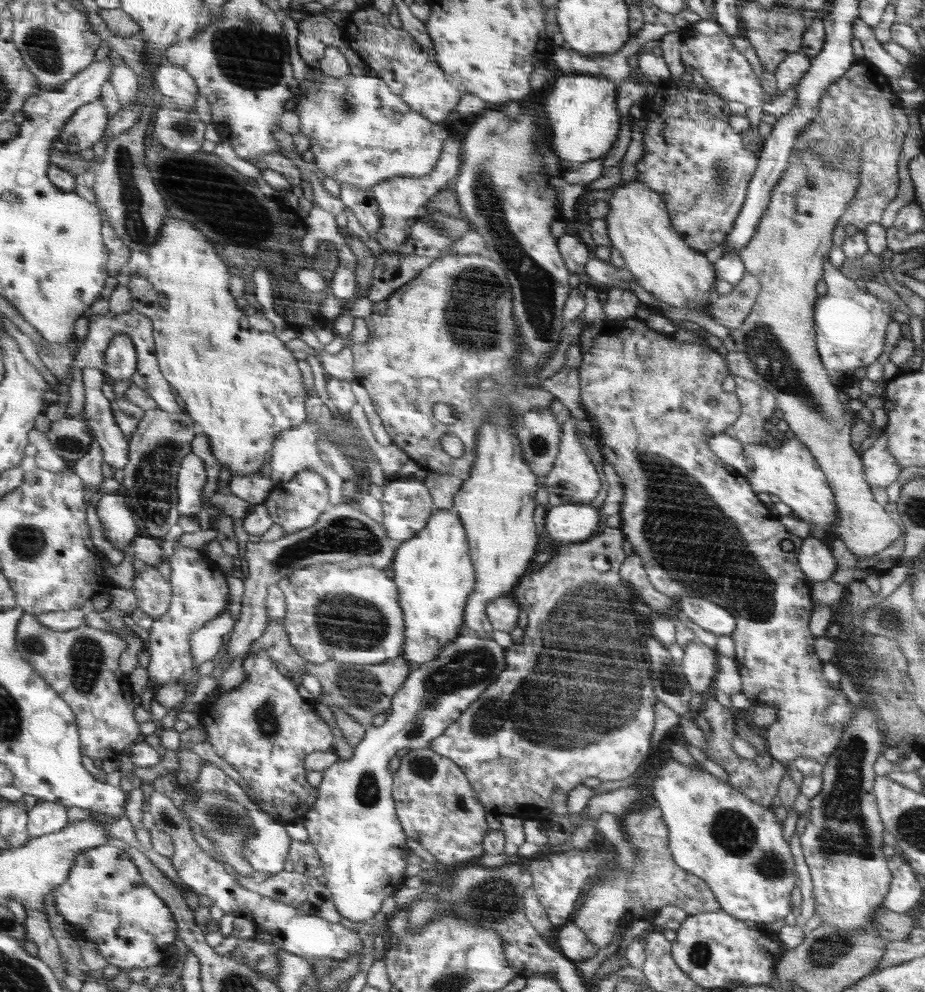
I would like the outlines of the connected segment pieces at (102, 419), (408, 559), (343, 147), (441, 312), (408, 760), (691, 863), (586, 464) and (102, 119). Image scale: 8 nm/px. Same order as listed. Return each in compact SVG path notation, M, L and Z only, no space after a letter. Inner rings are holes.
M94 366L84 368L83 374L87 390L87 399L83 414L79 417L88 420L87 423L94 428L96 438L100 440L100 444L105 452L105 463L124 471L130 463L131 441L126 438L124 430L122 430L122 428L118 426L118 422L116 422L115 411L112 406L113 400L110 400L108 395L103 391L103 386L109 381L108 376L103 368L98 369Z
M438 509L427 526L396 549L390 574L398 588L399 608L404 614L406 642L401 657L418 667L432 662L456 636L464 632L468 596L476 586L475 565L462 521L454 509Z
M310 69L302 86L296 89L294 112L300 117L300 134L310 140L310 153L318 170L326 178L332 178L339 185L352 184L362 190L371 190L376 184L394 176L414 176L422 178L430 174L440 159L444 140L450 132L440 122L431 121L402 100L396 93L386 88L386 82L371 75L346 75L334 77Z
M460 253L448 254L448 256L441 256L438 259L434 259L427 268L424 268L424 270L416 276L416 278L413 278L410 282L404 284L404 286L396 289L390 297L375 302L370 316L363 318L369 330L368 339L364 343L351 346L354 376L356 376L355 379L368 391L374 404L374 408L381 418L386 432L390 435L391 442L396 444L402 452L406 452L408 459L416 462L416 464L426 471L426 473L456 476L462 481L466 481L471 476L477 462L476 452L478 451L478 448L476 448L476 444L478 443L479 431L480 428L488 422L488 410L476 400L476 396L480 393L476 384L490 374L506 370L506 368L512 368L512 366L518 362L518 356L520 356L518 329L516 329L515 316L512 315L512 310L514 310L512 291L510 290L508 280L506 280L504 270L502 270L496 262L492 262L490 258L481 256L481 254ZM437 402L444 402L448 405L452 405L455 408L455 412L457 412L457 422L454 422L453 424L444 424L437 420L433 415L433 406ZM444 434L454 434L456 438L462 440L464 446L464 454L462 454L462 456L455 458L449 456L449 454L446 454L446 452L442 450L440 438L442 438Z
M429 747L410 750L393 773L392 793L408 838L417 839L438 862L453 865L484 854L483 840L488 832L486 814L467 775L455 761Z
M672 757L664 758L664 761L660 758L660 762L656 764L656 768L652 770L650 792L652 792L657 806L663 811L663 819L667 824L668 832L670 832L670 849L676 864L680 865L680 868L704 880L715 894L715 898L719 901L720 908L723 911L730 913L730 915L740 920L754 920L754 922L774 922L774 920L778 921L778 918L784 918L786 914L790 914L790 900L786 900L786 898L790 898L790 892L796 888L796 868L794 868L794 858L790 854L788 842L784 840L784 834L782 834L782 824L780 824L780 819L776 818L772 806L760 806L760 804L756 804L756 801L753 801L750 797L744 795L743 792L740 792L739 789L732 787L729 781L725 782L704 769L685 766Z
M572 416L564 422L563 442L560 447L559 459L556 465L551 469L546 480L546 492L548 493L549 506L561 506L564 504L586 504L596 498L600 490L600 480L594 470L592 462L588 459L584 448L580 446L576 438L576 428Z
M102 98L79 108L79 112L62 130L60 140L68 147L68 152L78 153L94 148L109 128L108 110Z

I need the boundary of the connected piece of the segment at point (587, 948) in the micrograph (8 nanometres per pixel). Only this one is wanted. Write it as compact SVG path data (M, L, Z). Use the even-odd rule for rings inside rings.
M574 922L556 931L556 948L570 961L579 963L597 956L599 949L586 937L586 933Z

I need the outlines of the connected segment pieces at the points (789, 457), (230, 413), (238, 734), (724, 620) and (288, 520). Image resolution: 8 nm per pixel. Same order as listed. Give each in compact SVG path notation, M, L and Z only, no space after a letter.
M796 437L788 439L779 448L768 447L765 443L743 445L745 456L751 460L753 467L748 474L751 480L752 493L768 493L776 495L784 504L792 509L792 514L780 517L780 523L793 536L803 540L812 537L810 528L820 526L823 530L831 528L837 520L835 496L826 474L819 468L810 449Z
M176 216L166 217L166 223L162 227L162 235L160 241L156 241L154 247L148 247L143 251L133 251L132 258L129 263L131 271L131 282L128 284L133 296L136 298L134 308L138 312L150 317L155 324L155 339L157 344L157 355L162 372L166 378L173 384L182 399L186 412L189 412L194 418L200 431L210 439L212 452L219 460L221 465L227 465L234 476L241 476L241 474L255 474L260 472L264 463L271 462L272 441L276 439L276 435L287 431L288 429L302 425L306 420L306 412L304 412L304 398L302 396L308 395L308 392L302 388L302 376L296 368L296 360L294 356L286 350L286 346L276 338L276 335L270 332L254 330L248 324L248 314L245 309L240 309L236 296L232 294L232 269L228 262L222 260L220 252L214 248L214 244L210 242L210 238L198 230L198 226L194 226L192 222L180 220Z
M264 650L247 656L244 667L247 677L239 687L223 692L217 701L201 705L201 722L207 728L215 755L222 757L243 776L254 796L252 802L260 810L268 812L272 820L302 822L319 798L318 788L307 782L303 760L311 752L330 750L334 742L332 732L328 730L327 722L318 718L314 706L310 706L310 702L306 704L304 698L298 696L296 684L276 670L276 660L270 660Z
M682 598L680 608L694 624L698 624L718 637L730 635L736 626L736 618L732 616L732 613L713 604L710 600Z
M298 472L289 482L280 484L279 488L272 490L271 496L264 500L266 508L273 524L278 524L287 534L299 532L304 528L312 527L329 505L329 488L322 476L316 472Z

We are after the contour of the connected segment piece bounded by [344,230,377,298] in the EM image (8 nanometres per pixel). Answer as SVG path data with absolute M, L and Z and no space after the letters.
M351 230L345 233L345 242L352 249L354 256L356 256L356 281L358 281L357 296L366 297L366 293L370 290L372 285L373 269L377 262L377 257L374 256L372 250Z

